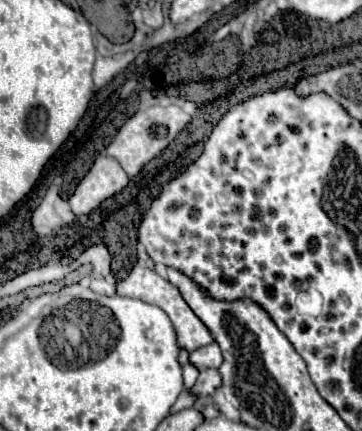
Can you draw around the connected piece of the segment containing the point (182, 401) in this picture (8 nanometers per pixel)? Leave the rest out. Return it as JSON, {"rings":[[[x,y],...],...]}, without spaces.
{"rings":[[[183,389],[183,393],[177,397],[177,401],[175,401],[175,405],[171,407],[171,411],[169,411],[169,413],[171,413],[171,415],[173,415],[173,413],[179,413],[181,409],[193,407],[193,403],[195,403],[195,397],[189,397],[189,391],[185,391],[185,389]]]}

